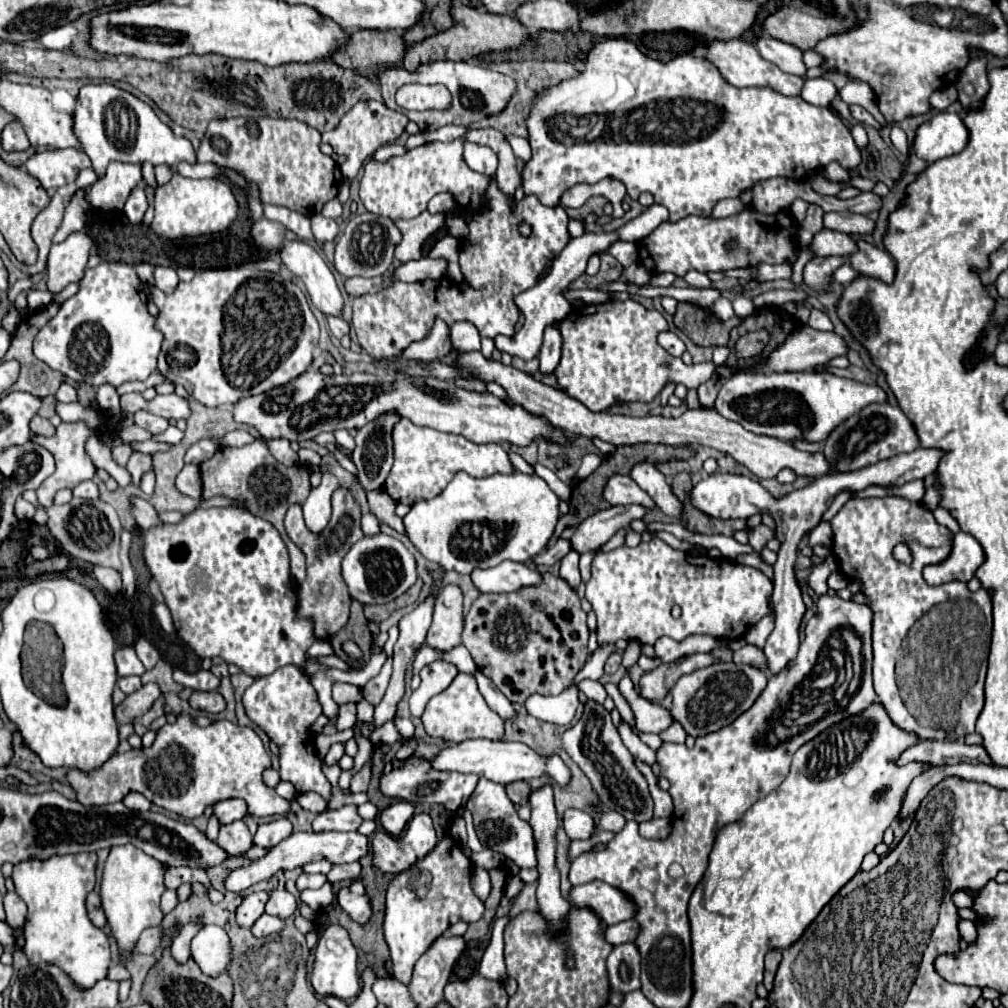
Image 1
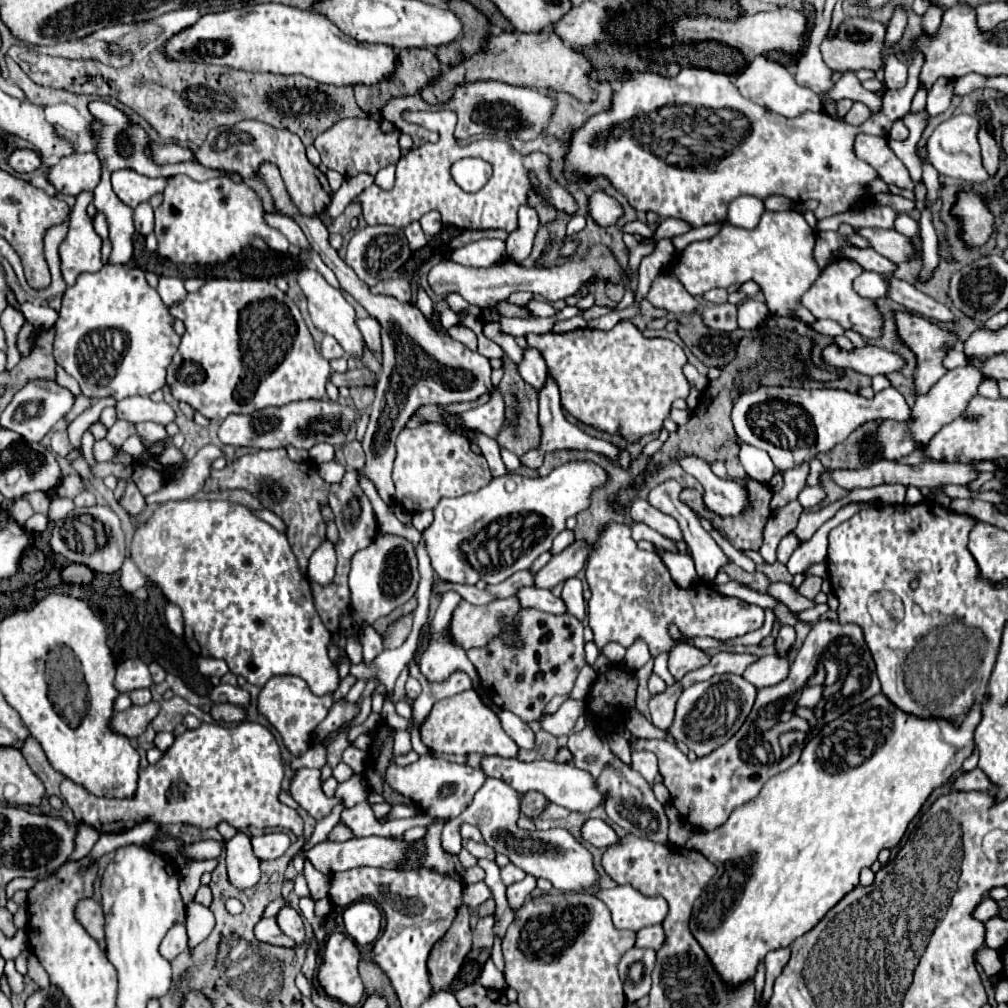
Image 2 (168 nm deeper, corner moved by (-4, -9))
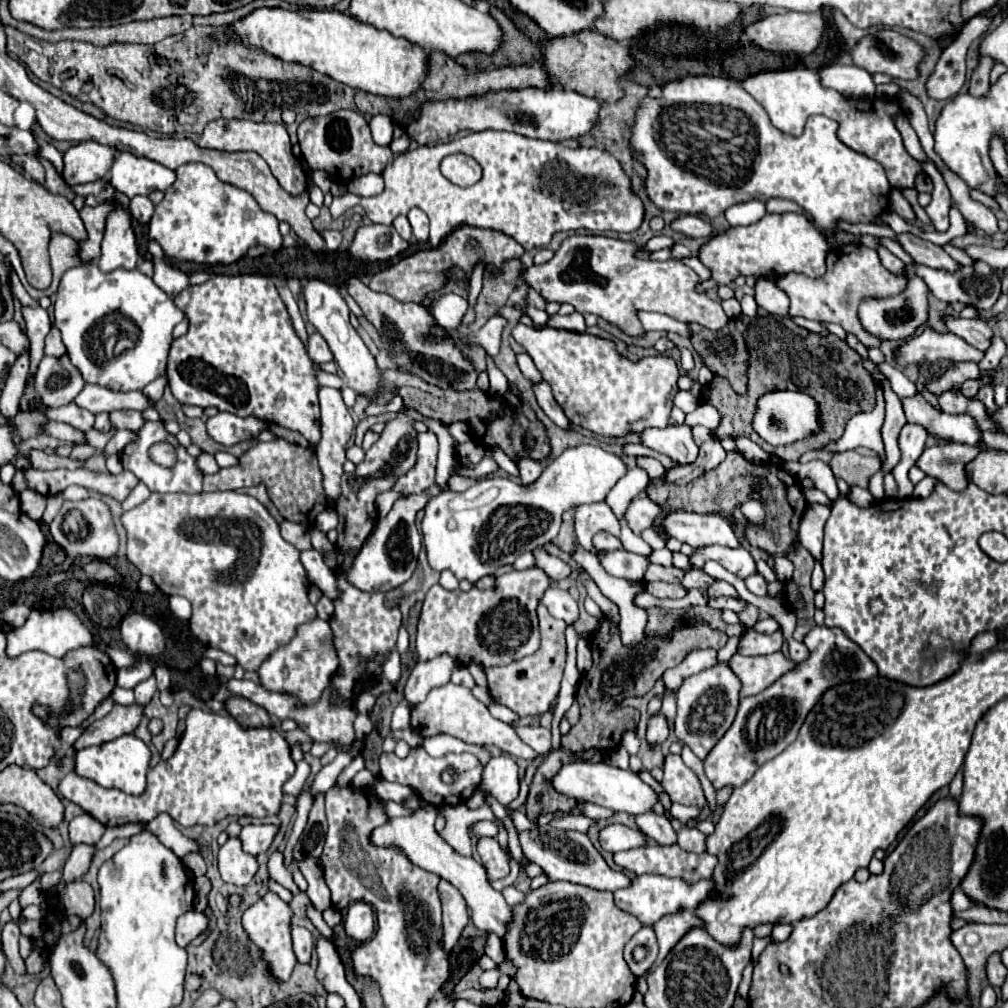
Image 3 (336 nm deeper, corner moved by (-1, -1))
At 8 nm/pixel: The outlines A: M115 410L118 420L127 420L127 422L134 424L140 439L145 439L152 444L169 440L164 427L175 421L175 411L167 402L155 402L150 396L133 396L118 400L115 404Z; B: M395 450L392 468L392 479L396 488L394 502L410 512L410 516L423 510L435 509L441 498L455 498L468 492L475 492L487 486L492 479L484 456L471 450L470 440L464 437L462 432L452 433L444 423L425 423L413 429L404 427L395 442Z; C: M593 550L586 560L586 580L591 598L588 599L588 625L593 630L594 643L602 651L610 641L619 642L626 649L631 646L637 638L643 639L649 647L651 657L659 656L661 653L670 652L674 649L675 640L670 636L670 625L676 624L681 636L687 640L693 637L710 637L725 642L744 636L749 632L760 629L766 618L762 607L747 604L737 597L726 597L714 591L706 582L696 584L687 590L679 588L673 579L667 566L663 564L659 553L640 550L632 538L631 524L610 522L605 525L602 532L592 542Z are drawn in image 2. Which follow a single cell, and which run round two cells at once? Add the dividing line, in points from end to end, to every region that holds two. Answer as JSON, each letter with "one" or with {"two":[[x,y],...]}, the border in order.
{"A":{"two":[[134,425],[137,422],[149,420],[159,423],[163,427]]},"B":"one","C":"one"}

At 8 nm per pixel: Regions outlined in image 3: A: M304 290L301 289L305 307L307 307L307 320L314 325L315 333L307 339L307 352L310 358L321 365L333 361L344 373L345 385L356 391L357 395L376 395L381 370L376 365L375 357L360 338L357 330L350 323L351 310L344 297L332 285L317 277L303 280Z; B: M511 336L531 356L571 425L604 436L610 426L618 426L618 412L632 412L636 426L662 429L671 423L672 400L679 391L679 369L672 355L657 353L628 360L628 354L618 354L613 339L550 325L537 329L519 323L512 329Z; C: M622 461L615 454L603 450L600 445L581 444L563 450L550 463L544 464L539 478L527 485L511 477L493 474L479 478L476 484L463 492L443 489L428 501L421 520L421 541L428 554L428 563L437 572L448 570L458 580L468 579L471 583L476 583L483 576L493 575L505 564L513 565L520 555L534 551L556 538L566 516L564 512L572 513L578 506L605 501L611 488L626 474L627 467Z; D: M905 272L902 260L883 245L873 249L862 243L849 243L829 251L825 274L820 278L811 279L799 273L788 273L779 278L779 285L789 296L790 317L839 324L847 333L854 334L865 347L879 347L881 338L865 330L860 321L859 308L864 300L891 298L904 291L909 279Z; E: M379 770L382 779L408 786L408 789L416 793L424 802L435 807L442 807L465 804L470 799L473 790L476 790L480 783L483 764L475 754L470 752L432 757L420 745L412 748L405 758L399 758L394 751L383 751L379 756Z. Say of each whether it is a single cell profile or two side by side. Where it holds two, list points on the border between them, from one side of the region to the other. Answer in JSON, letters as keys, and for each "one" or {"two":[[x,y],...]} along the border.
{"A":{"two":[[315,331],[327,343],[333,360]]},"B":"one","C":"one","D":{"two":[[875,248],[879,261],[885,267],[893,273],[904,275]]},"E":"one"}

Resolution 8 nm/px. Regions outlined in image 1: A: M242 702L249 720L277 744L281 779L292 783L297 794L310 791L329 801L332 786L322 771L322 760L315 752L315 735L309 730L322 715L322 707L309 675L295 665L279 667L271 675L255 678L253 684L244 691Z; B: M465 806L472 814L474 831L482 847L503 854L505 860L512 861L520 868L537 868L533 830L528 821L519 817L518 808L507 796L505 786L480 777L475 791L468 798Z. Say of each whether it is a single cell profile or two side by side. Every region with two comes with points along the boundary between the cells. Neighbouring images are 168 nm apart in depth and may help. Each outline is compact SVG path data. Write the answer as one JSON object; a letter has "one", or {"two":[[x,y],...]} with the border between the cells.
{"A":"one","B":"one"}

